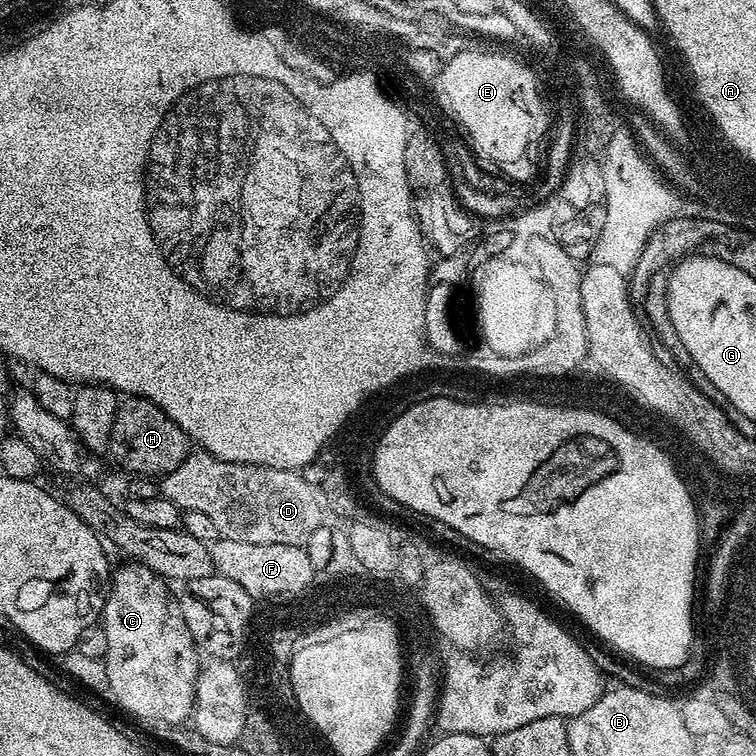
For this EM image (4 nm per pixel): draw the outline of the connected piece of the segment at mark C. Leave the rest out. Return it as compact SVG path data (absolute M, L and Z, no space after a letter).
M128 562L125 568L111 573L110 587L104 598L102 627L106 634L108 652L104 668L108 671L107 691L129 712L140 720L149 720L155 726L183 725L196 707L196 667L192 661L195 643L182 618L180 601L170 589L169 581L144 564Z

